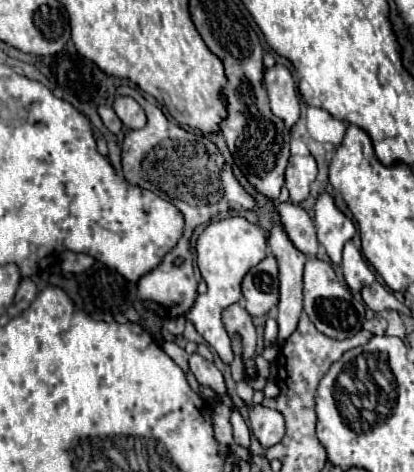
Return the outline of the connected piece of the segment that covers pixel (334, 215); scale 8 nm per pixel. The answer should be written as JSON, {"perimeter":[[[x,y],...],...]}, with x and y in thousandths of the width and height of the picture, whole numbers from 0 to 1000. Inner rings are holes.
{"perimeter":[[[771,413],[761,430],[761,481],[766,506],[785,523],[804,561],[824,557],[829,519],[857,498],[857,477],[809,434],[804,417]]]}

